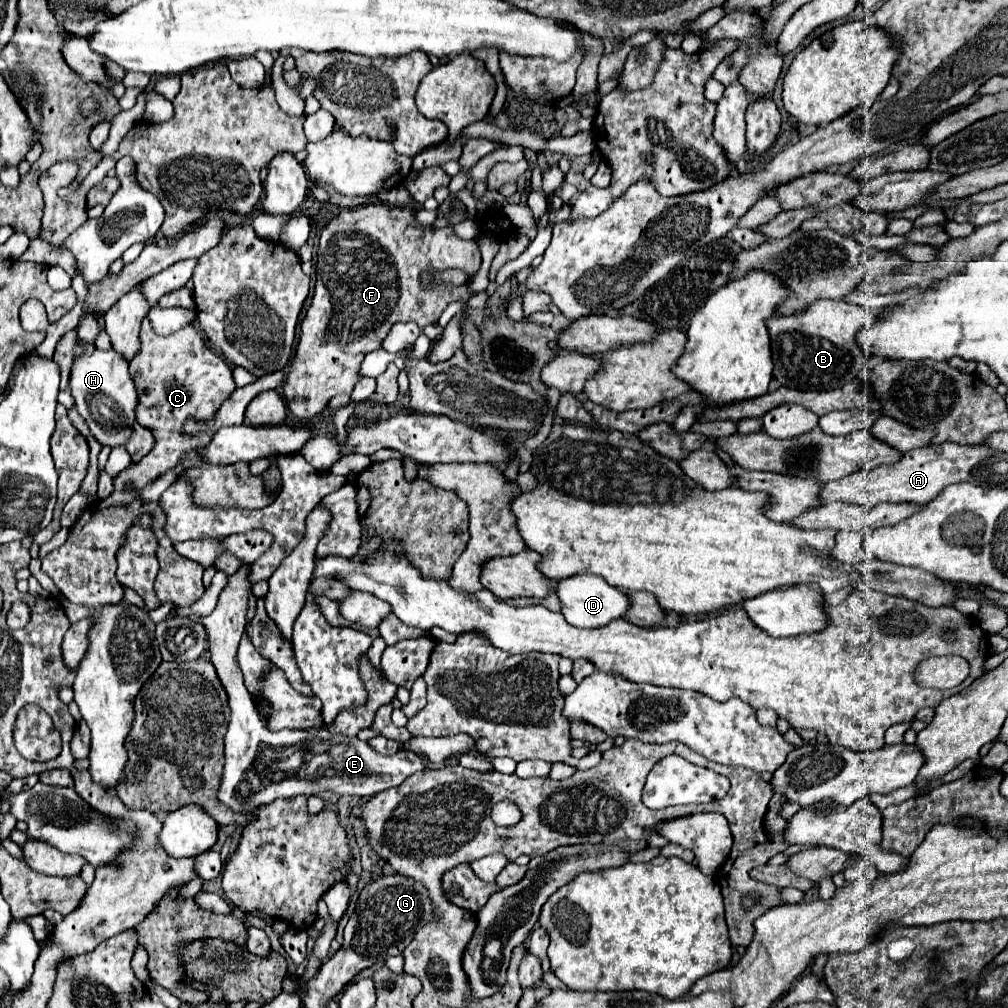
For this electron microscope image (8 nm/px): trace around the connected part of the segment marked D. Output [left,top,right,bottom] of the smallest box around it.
[556,573,632,627]

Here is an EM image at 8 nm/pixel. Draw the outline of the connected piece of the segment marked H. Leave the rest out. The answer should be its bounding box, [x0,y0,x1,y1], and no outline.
[70,349,138,447]

